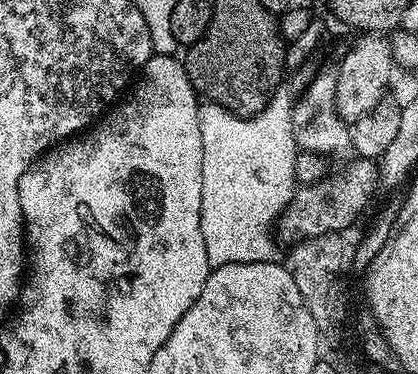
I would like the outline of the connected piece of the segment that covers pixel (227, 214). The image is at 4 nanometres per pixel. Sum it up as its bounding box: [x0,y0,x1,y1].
[198,90,300,268]

